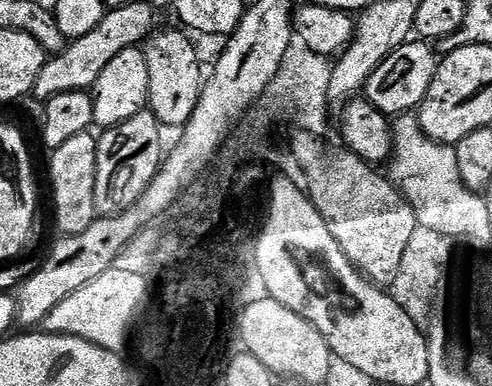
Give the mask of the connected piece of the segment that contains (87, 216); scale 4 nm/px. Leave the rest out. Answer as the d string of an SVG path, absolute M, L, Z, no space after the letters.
M88 131L78 133L70 141L51 152L48 175L52 178L52 203L56 206L56 227L61 236L77 235L98 217L96 214L96 174L98 173L98 139Z

